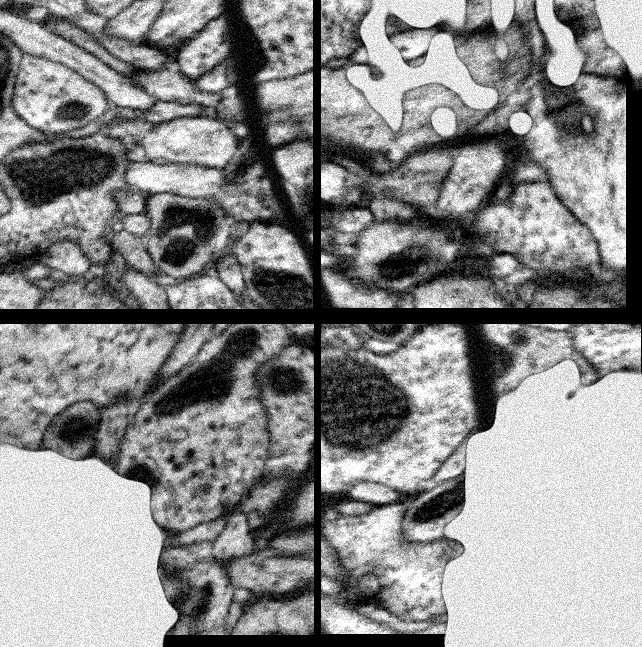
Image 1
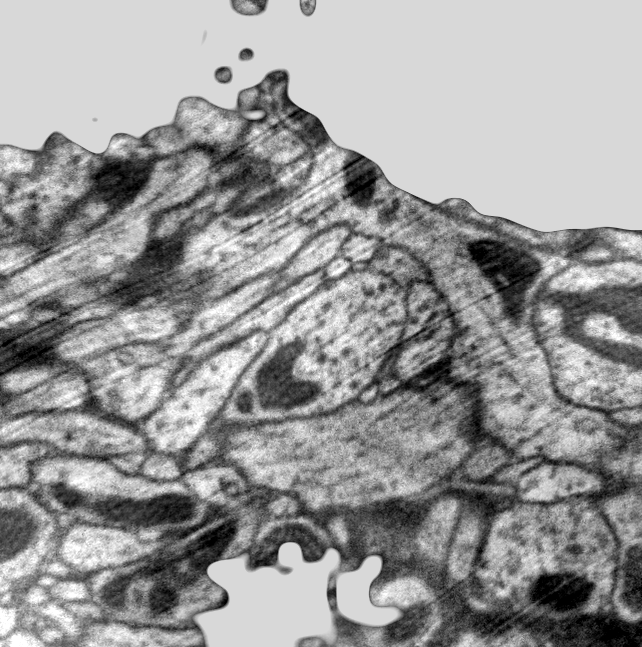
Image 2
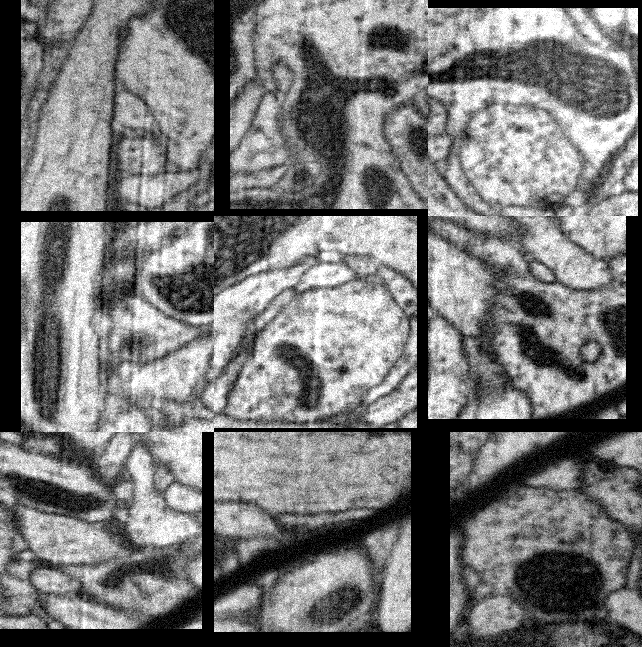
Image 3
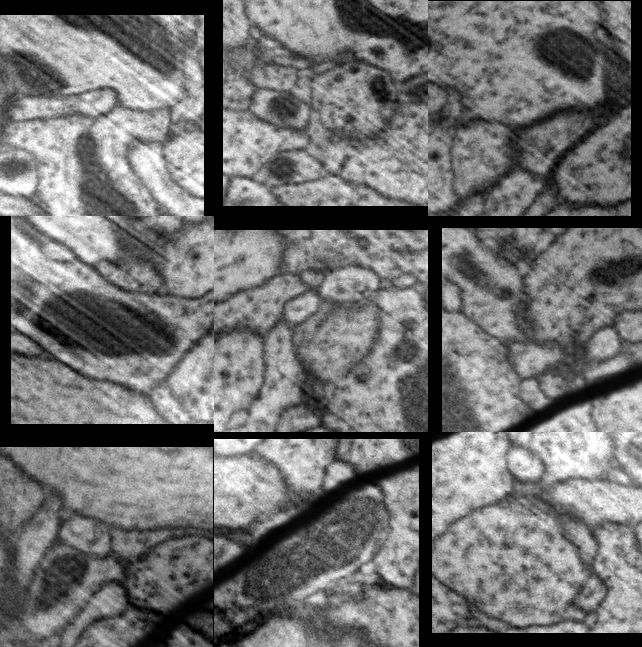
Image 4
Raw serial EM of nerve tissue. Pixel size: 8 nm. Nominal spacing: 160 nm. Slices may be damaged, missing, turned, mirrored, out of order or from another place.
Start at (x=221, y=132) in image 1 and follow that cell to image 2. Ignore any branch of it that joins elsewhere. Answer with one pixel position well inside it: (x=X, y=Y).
(x=92, y=488)

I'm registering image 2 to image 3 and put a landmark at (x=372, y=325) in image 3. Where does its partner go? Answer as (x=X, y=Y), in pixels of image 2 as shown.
(x=372, y=310)

